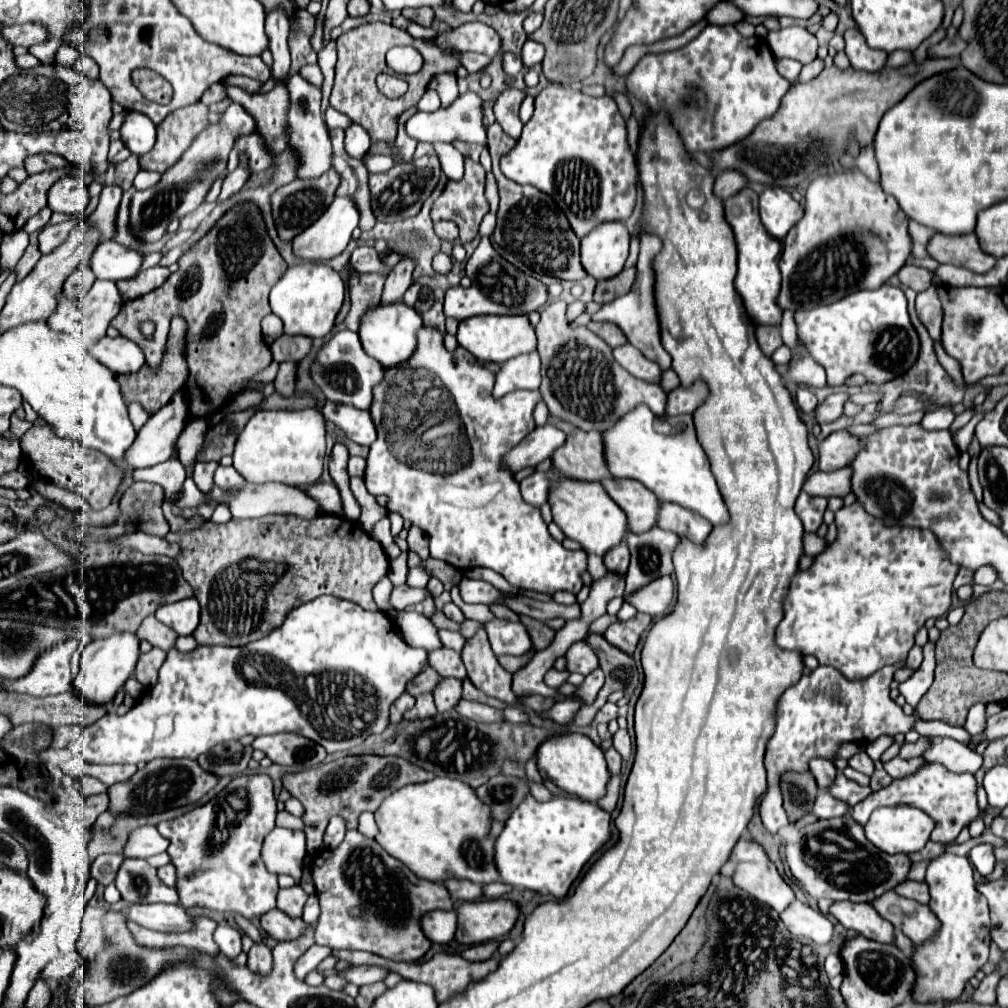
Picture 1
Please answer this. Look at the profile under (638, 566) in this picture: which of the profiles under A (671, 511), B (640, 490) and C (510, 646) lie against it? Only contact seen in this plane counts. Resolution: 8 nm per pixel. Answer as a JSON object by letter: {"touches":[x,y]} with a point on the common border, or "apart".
{"A":{"touches":[669,531]},"B":{"touches":[643,532]},"C":"apart"}

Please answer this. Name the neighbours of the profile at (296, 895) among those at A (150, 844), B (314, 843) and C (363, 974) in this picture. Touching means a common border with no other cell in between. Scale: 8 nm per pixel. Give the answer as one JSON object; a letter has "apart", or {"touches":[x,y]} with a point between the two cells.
{"A":"apart","B":"apart","C":"apart"}

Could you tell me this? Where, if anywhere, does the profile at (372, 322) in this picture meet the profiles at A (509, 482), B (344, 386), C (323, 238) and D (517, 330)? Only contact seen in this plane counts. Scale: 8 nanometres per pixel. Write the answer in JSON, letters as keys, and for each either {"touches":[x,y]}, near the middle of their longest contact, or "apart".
{"A":{"touches":[411,356]},"B":{"touches":[368,353]},"C":"apart","D":"apart"}

